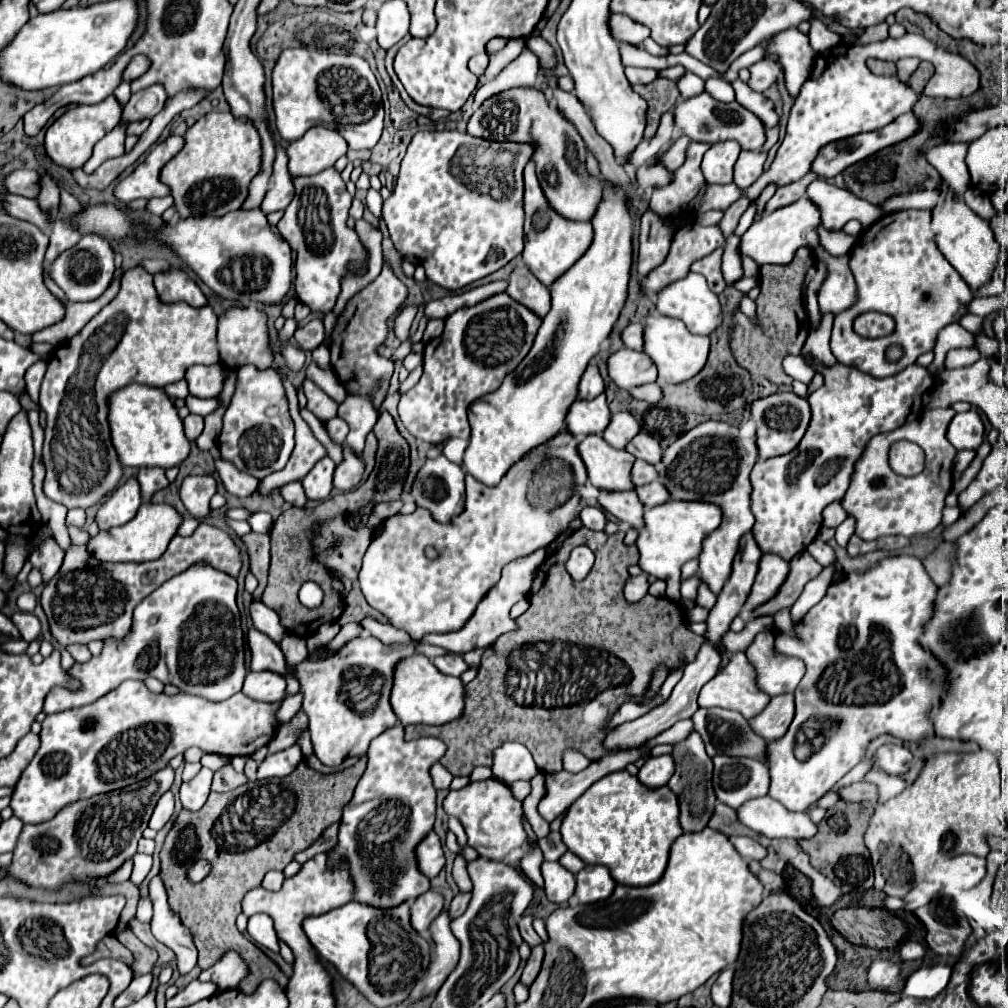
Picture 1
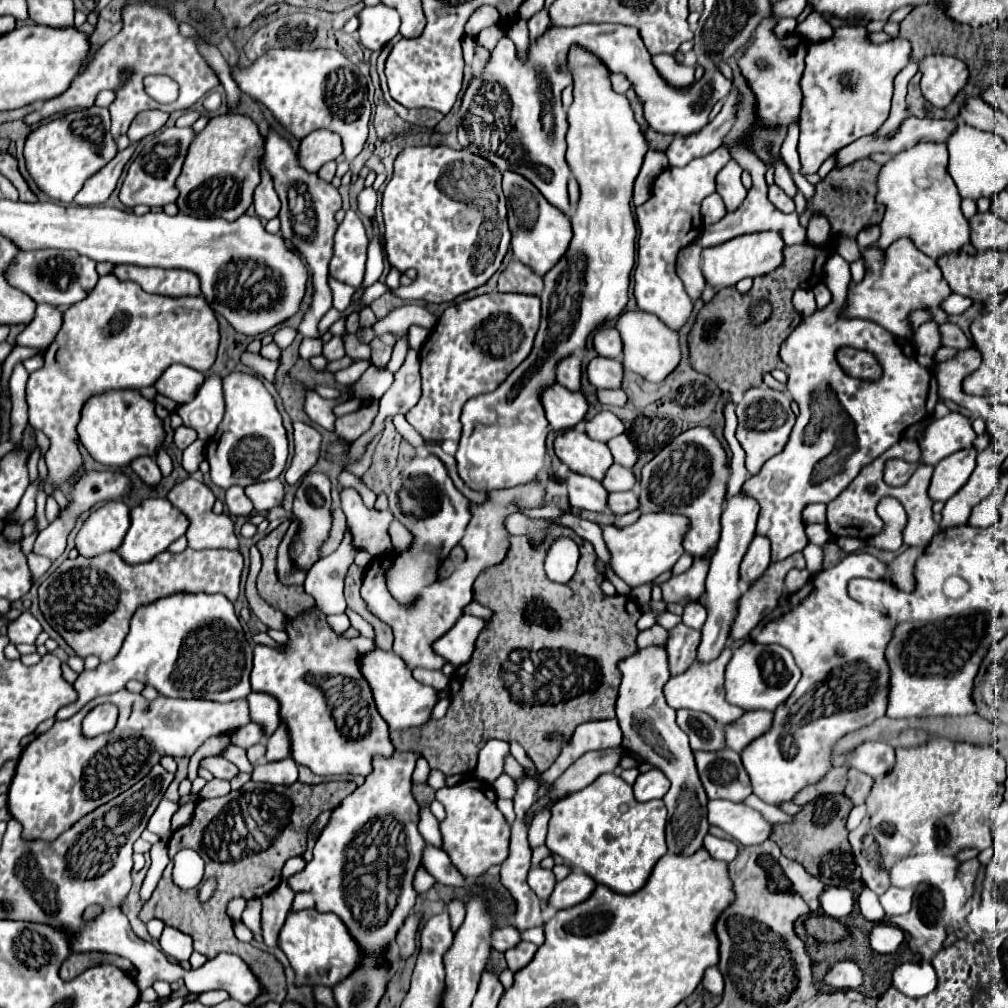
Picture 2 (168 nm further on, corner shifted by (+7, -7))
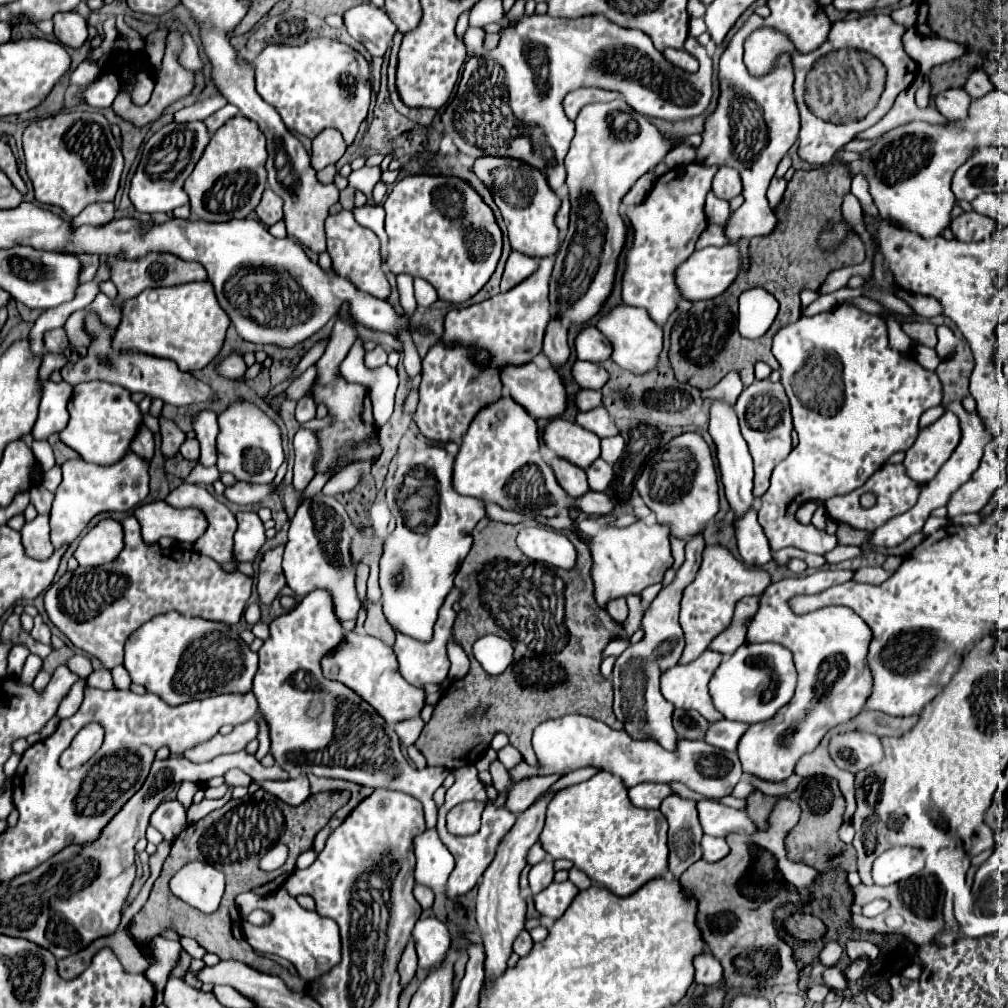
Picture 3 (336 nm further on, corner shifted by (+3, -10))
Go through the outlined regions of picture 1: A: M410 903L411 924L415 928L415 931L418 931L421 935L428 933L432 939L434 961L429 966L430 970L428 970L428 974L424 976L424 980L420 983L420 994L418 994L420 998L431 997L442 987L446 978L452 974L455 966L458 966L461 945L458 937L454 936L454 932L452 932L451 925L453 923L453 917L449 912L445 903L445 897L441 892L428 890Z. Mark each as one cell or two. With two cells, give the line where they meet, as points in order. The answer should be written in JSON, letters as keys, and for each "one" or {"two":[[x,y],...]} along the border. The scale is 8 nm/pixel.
{"A":{"two":[[446,906],[431,921],[428,932]]}}

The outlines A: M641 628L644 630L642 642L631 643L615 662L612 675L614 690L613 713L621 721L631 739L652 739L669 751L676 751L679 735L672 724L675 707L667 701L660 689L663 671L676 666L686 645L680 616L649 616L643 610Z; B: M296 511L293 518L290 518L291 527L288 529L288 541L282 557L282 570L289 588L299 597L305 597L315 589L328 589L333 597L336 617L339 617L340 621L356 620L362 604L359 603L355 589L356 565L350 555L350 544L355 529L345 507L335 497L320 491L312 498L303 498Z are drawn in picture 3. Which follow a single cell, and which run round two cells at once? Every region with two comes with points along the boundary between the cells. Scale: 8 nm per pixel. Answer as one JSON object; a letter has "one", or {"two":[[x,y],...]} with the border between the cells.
{"A":"one","B":"one"}

